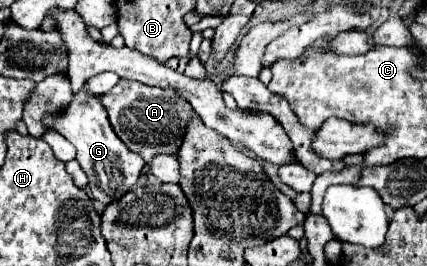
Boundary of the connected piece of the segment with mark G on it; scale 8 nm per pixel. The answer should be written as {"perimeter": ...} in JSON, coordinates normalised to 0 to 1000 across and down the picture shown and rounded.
{"perimeter":[[[199,316],[180,353],[171,353],[171,376],[157,406],[148,406],[133,429],[101,436],[101,466],[110,481],[124,481],[138,504],[148,504],[180,556],[180,609],[190,617],[194,647],[208,669],[208,722],[213,722],[218,752],[251,774],[265,752],[279,752],[321,684],[321,669],[340,624],[340,602],[330,586],[321,586],[316,571],[307,571],[283,534],[283,519],[274,519],[274,504],[265,496],[265,481],[255,466],[246,398],[237,391],[237,361],[208,353]]]}

